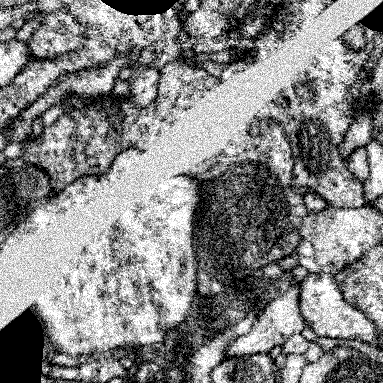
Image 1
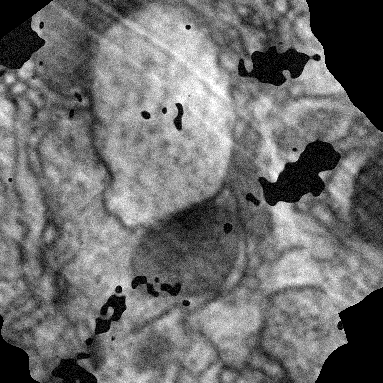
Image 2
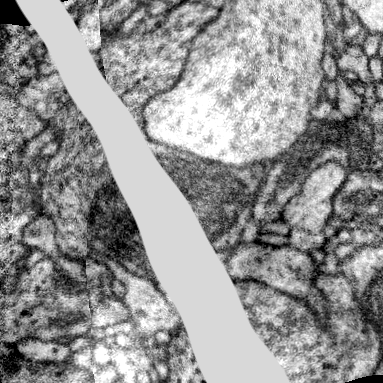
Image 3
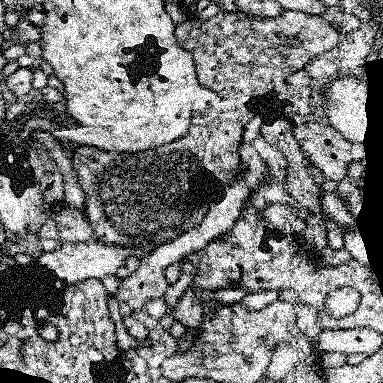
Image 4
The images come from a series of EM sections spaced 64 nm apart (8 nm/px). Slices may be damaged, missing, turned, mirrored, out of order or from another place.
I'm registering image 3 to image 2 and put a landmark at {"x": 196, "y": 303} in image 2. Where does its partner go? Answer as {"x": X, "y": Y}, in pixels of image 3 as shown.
{"x": 132, "y": 273}

